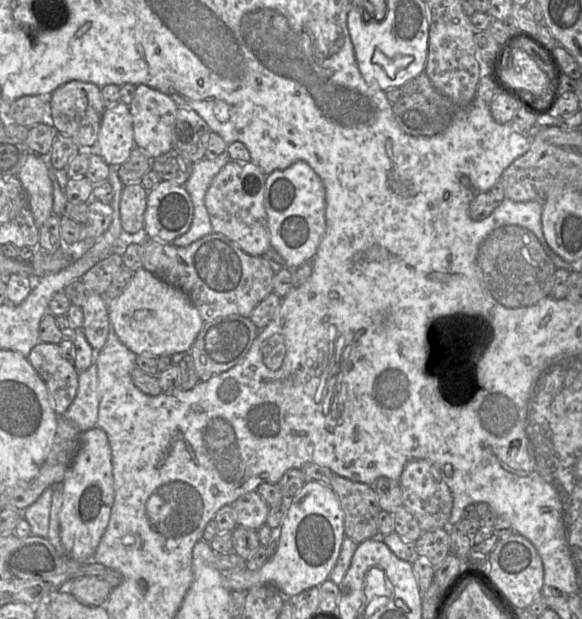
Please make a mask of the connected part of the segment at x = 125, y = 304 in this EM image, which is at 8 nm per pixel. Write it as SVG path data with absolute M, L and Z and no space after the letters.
M143 267L133 273L126 289L108 307L110 323L119 340L136 355L171 356L189 350L203 320L189 297Z

